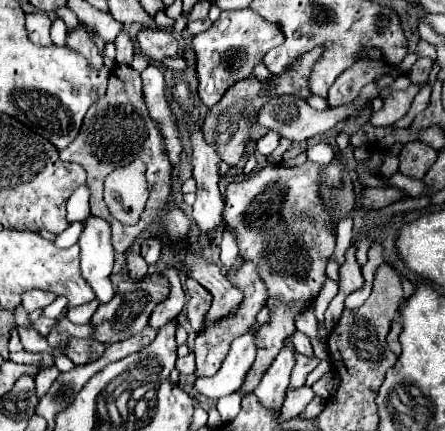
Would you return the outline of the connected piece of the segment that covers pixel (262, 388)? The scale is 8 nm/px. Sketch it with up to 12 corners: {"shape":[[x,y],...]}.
{"shape":[[293,345],[265,371],[255,395],[265,409],[281,411],[295,365]]}

